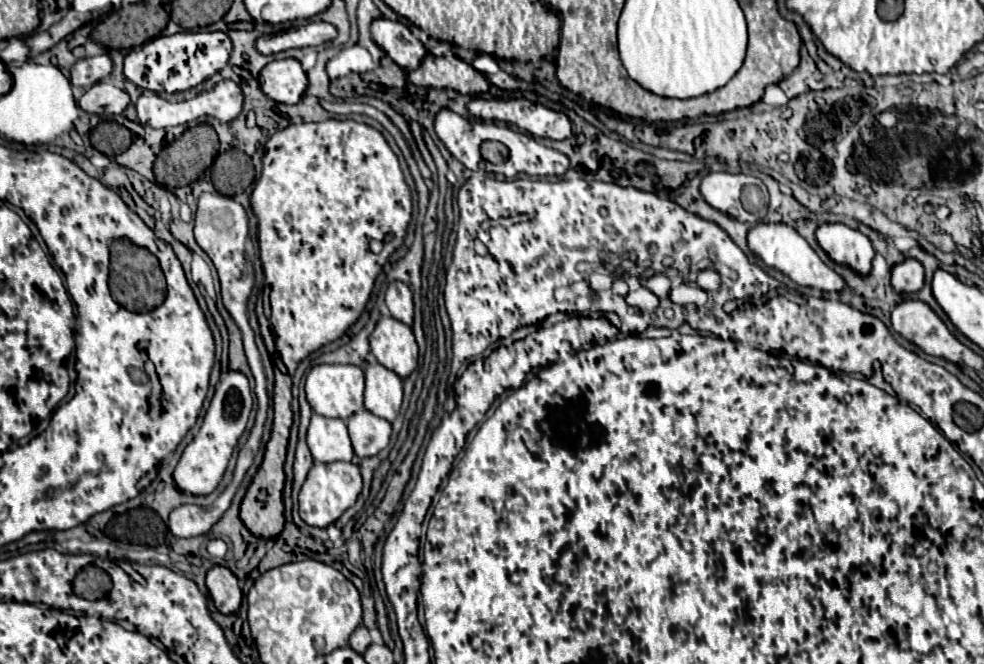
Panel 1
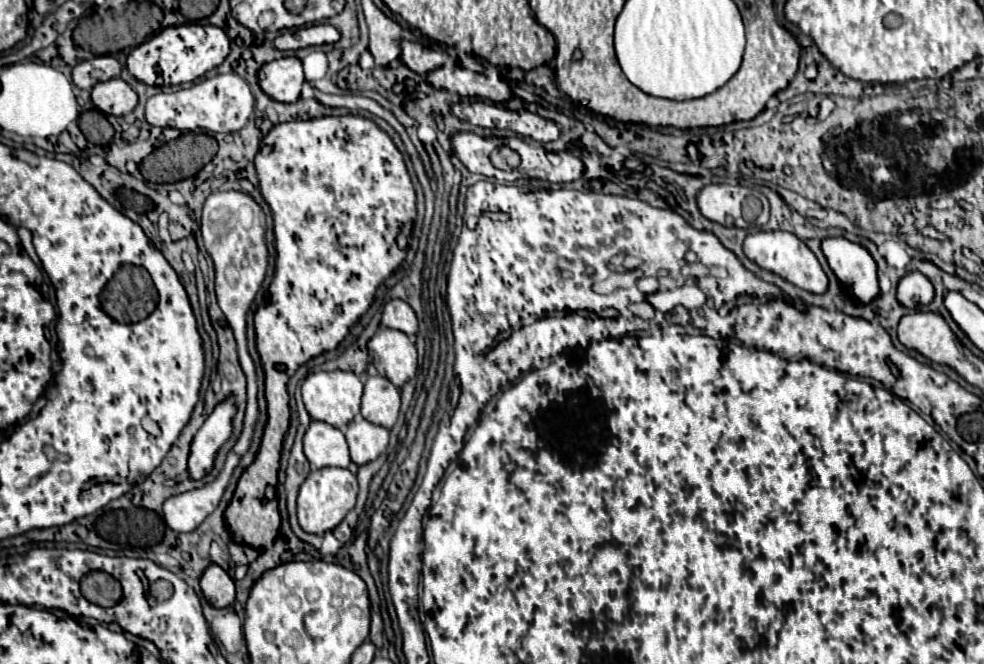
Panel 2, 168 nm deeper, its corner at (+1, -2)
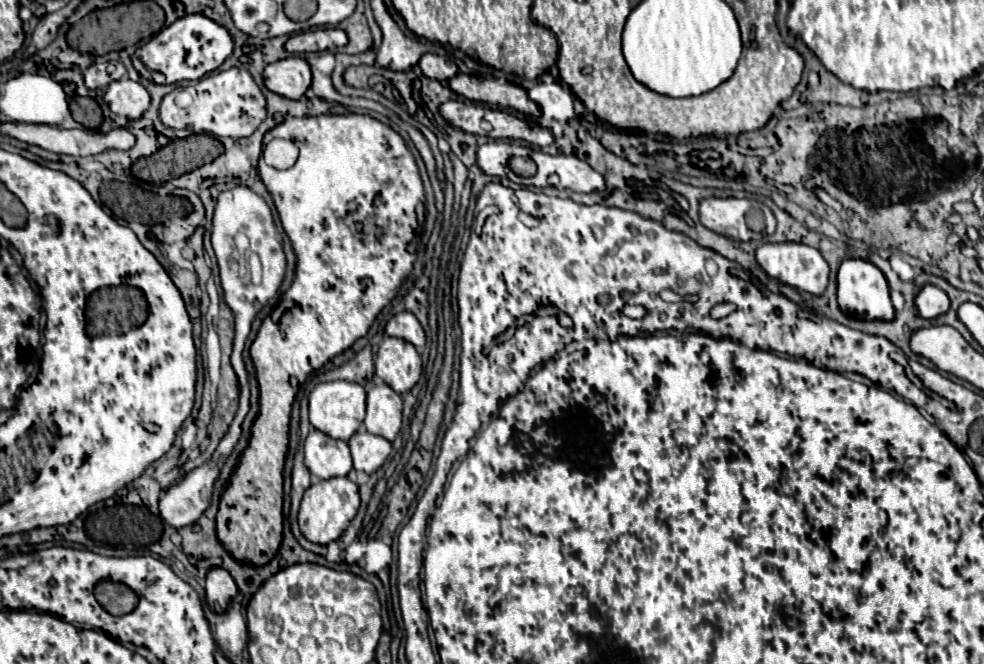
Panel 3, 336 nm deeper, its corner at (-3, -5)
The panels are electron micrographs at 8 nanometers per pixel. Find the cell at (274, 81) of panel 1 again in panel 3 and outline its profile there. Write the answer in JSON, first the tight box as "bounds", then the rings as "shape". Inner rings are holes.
{"bounds":[264,58,312,100],"shape":[[[284,58],[264,68],[264,84],[270,92],[290,100],[300,100],[312,82],[310,66],[304,58]]]}

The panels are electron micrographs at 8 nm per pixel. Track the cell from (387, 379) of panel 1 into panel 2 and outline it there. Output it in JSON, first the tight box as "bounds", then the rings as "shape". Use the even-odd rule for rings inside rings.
{"bounds":[361,377,400,429],"shape":[[[368,377],[361,399],[361,415],[374,425],[392,429],[400,411],[400,389],[394,387],[386,377]]]}

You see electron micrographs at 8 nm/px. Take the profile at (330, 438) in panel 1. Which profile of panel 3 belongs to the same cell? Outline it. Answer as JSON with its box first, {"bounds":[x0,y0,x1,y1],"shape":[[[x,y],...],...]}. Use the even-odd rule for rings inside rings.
{"bounds":[304,428,352,480],"shape":[[[310,428],[310,434],[304,440],[304,456],[308,470],[322,480],[346,476],[352,470],[348,444],[344,440],[334,440],[316,428]]]}

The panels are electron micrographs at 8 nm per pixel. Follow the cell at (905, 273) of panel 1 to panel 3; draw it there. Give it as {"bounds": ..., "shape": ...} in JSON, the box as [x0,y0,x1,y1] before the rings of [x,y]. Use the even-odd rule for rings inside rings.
{"bounds":[914,284,950,320],"shape":[[[924,284],[920,288],[920,292],[914,298],[914,304],[916,304],[916,310],[920,312],[920,316],[926,320],[938,318],[940,314],[944,314],[950,308],[950,300],[948,300],[946,292],[932,284]]]}

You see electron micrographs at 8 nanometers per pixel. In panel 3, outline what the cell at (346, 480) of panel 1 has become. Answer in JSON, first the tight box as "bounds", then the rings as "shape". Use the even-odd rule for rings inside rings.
{"bounds":[298,476,360,544],"shape":[[[348,476],[318,480],[304,492],[300,514],[298,514],[300,530],[310,542],[316,542],[316,544],[328,544],[332,540],[338,540],[340,534],[348,528],[350,520],[356,516],[358,506],[360,506],[358,486]]]}

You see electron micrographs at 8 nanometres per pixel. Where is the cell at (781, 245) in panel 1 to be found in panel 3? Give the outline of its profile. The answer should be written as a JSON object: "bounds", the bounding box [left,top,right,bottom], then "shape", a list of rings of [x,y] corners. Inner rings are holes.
{"bounds":[756,242,828,294],"shape":[[[780,242],[780,244],[762,244],[756,250],[756,260],[760,264],[760,268],[770,276],[776,278],[788,286],[794,286],[798,290],[810,292],[810,294],[824,294],[826,286],[828,286],[828,264],[822,258],[822,254],[816,248],[808,248],[806,244],[796,244],[796,242]]]}

